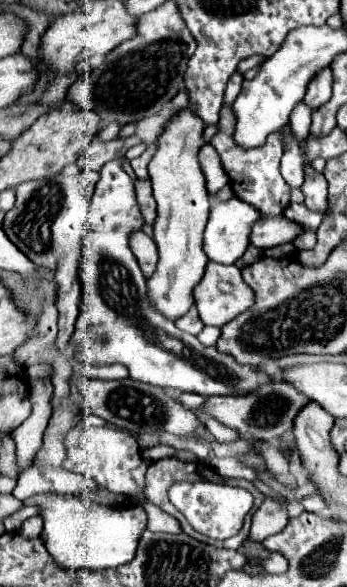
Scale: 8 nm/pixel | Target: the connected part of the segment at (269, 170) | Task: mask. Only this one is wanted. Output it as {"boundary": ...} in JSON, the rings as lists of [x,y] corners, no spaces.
{"boundary":[[[223,108],[221,110],[221,122],[219,122],[219,132],[209,140],[209,144],[217,150],[225,174],[229,176],[229,184],[235,192],[237,198],[245,200],[247,204],[251,204],[253,208],[257,208],[263,216],[281,216],[283,210],[289,206],[289,186],[283,180],[281,172],[279,172],[279,160],[283,154],[283,144],[281,144],[281,130],[271,134],[267,138],[267,142],[261,148],[253,148],[253,150],[243,150],[233,142],[233,112],[231,108]]]}

